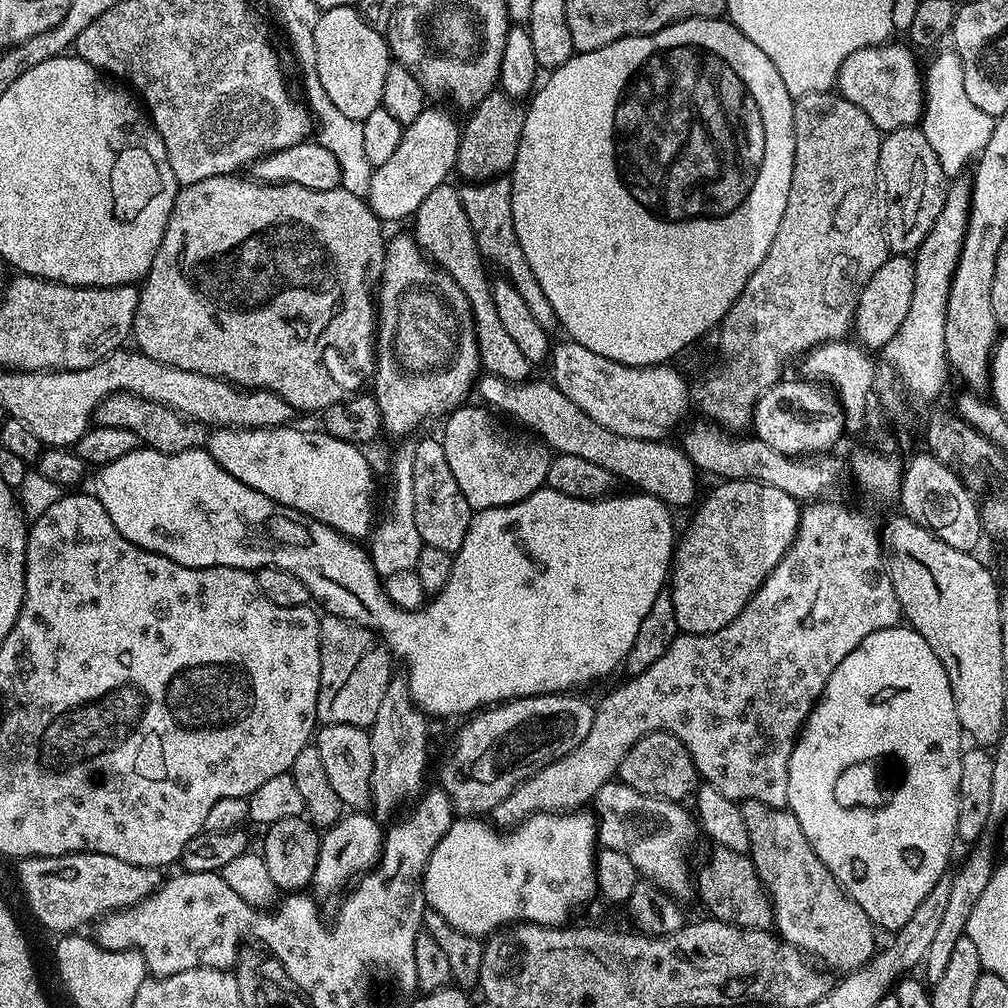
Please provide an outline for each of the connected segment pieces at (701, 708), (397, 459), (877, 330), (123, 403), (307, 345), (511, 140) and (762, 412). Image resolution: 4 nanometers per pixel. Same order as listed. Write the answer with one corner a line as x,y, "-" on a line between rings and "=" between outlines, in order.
808,502
803,505
800,513
800,525
792,547
786,550
786,554
778,562
778,566
774,566
774,570
766,578
766,582
762,582
760,589
750,598
750,602
746,602
746,606
740,611
738,618
734,618
734,622
722,626
722,630
714,630
705,636
689,636
687,634
677,636
674,642
670,642
670,650
666,650
666,654
662,654
662,658
658,658
658,662
654,662
654,666
650,666
650,670
646,670
635,678
625,679
625,684
618,685
609,696
602,697
600,705
597,703
594,708
594,722
590,722
590,734
586,734
586,738
582,738
582,742
578,746
574,746
574,750
570,750
570,754
550,762
550,766
538,770
533,776
523,780
506,798
502,798
502,802
498,802
498,806
492,808
491,823
501,830
511,830
526,818
539,812
567,814
583,809
587,805
584,803
587,800
588,803
595,801
598,790
602,790
602,786
609,783
619,773
622,758
626,758
630,746
634,746
634,742
638,742
651,732
669,732
674,738
681,740
686,746
697,772
700,773
701,781
705,785
716,787
726,798
737,802
753,800
762,802
771,808
785,807
788,803
790,754
794,750
796,738
800,735
806,718
812,713
812,708
818,702
826,682
830,682
830,674
834,674
834,670
838,670
838,662
842,662
842,658
846,658
846,654
850,654
850,650
854,650
854,646
858,646
858,642
862,642
862,638
870,638
870,634
874,634
874,630
895,628
902,620
900,603
888,577
888,566
884,563
882,536
877,525
875,528
870,517
863,516
862,513
855,512
854,509
847,508
844,504
828,503
=
411,440
401,441
392,454
392,492
390,494
390,510
388,522
380,523
372,534
374,540
368,544
369,556
377,573
381,577
396,574
403,570
414,570
418,557
424,548
418,524
414,517
414,450
417,443
=
908,254
889,255
878,270
874,270
874,278
866,282
860,291
856,316
852,319
852,332
855,339
869,350
883,350
886,342
898,334
898,326
910,311
910,298
914,295
914,266
913,257
=
115,392
96,408
94,417
99,426
118,426
122,430
134,430
141,445
166,454
178,454
191,448
204,448
210,435
209,429
199,420
190,420
172,408
153,400
135,396
133,392
=
229,174
226,176
215,176
214,178
206,178
202,182
194,182
193,184
185,184
179,189
174,198
174,206
172,213
168,219
166,226
166,234
162,238
162,242
158,246
158,254
154,254
154,262
150,266
148,275
144,277
139,285
140,297
138,298
138,310
134,310
134,322
132,323
131,339
136,340
135,347
139,351
145,352
150,358
154,358
154,362
162,362
166,366
174,366
178,370
190,370
198,374
206,374
207,376
218,376
222,380
228,381
249,390
264,388
267,392
273,392
281,396
285,402
294,410
300,408
304,412
323,413
324,409
340,404
343,400
348,400
351,396
361,395
365,391
364,388
369,387
370,381
376,374
376,302
374,293
377,291
380,283
380,275
384,269
384,250
386,247
386,235
380,227
382,221
379,216
372,213
372,208
368,205
367,199
362,196
355,196
349,190
343,187
334,190
306,190
306,186
294,186
293,184
261,184
259,180
245,178
240,174
=
499,90
486,93
482,102
467,113
468,121
463,121
455,171
461,172
468,182
495,180
498,176
511,173
522,138
524,114
525,109
519,99
=
803,378
788,379
781,379
780,383
766,390
766,394
762,394
756,403
750,425
756,439
787,456
811,456
835,449
832,447
839,442
840,435
846,432
840,401
819,383

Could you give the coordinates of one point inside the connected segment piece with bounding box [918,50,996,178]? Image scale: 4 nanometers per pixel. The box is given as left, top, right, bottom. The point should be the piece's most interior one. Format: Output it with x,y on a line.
957,131

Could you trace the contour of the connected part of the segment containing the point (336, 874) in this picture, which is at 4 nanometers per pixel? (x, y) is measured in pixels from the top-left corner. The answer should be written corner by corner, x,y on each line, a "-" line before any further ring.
352,810
341,816
338,823
323,829
318,850
318,866
314,866
314,878
310,885
311,891
317,897
339,897
353,881
371,872
379,864
385,834
385,829
380,828
379,823
381,821
371,811

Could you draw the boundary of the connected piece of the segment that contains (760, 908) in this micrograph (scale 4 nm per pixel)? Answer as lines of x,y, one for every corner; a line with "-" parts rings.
713,847
712,857
700,868
700,873
694,876
694,892
700,895
704,908
713,920
721,920
739,928
773,927
772,904
768,900
768,892
764,883
752,865
752,857
734,850

